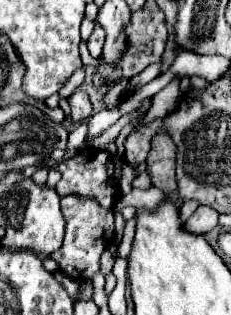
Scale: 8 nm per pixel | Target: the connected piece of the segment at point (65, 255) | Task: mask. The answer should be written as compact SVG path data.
M75 195L61 199L61 213L65 217L65 241L57 253L51 257L59 263L59 269L65 275L71 275L75 281L89 281L99 271L101 253L113 241L113 211L103 209L95 199L81 199Z

